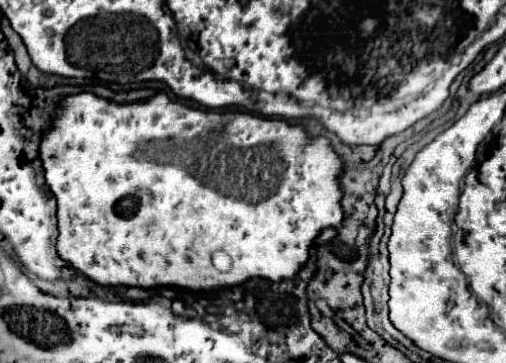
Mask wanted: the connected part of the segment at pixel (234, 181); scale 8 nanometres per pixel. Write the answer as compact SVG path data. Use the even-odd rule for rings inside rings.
M93 93L65 97L59 105L57 119L51 123L51 129L43 135L41 161L45 169L45 181L57 199L57 219L59 219L57 251L63 261L69 261L77 271L81 271L83 275L87 275L99 285L127 285L127 287L179 285L189 289L223 289L223 287L241 285L253 277L263 277L273 281L293 279L301 269L301 265L307 261L309 247L313 239L321 233L321 229L339 227L343 221L343 211L339 205L341 187L337 183L343 163L331 149L329 139L317 137L309 141L303 127L287 125L281 119L265 119L265 117L257 117L257 115L241 113L233 109L227 109L223 113L191 109L187 105L171 101L165 93L157 93L145 103L131 103L131 105L117 105L101 97L95 97ZM215 251L225 251L231 257L231 269L227 273L221 273L213 267L211 255Z

